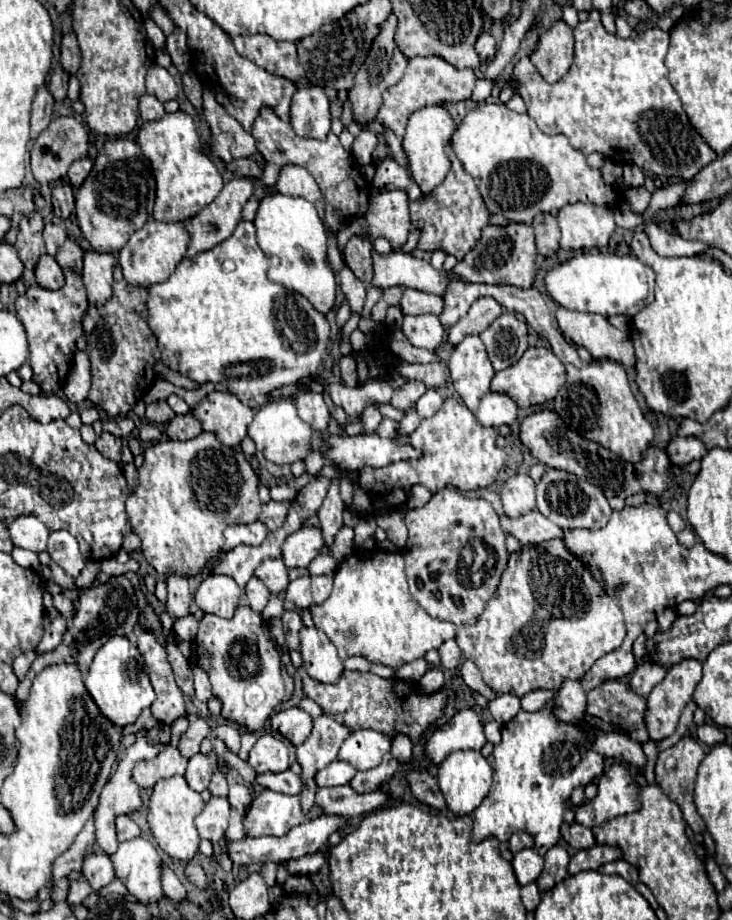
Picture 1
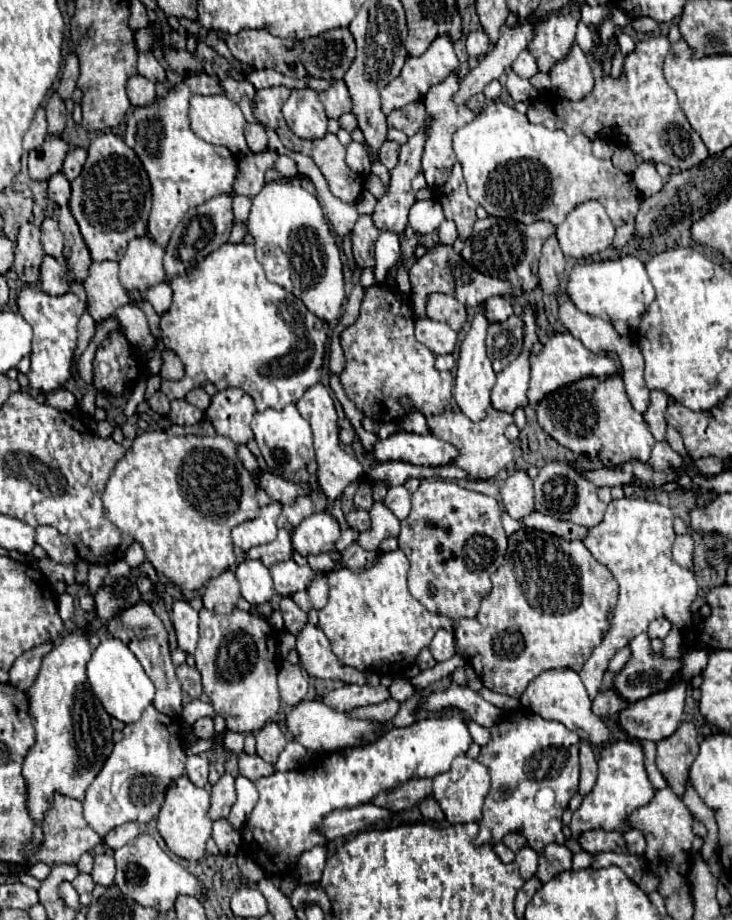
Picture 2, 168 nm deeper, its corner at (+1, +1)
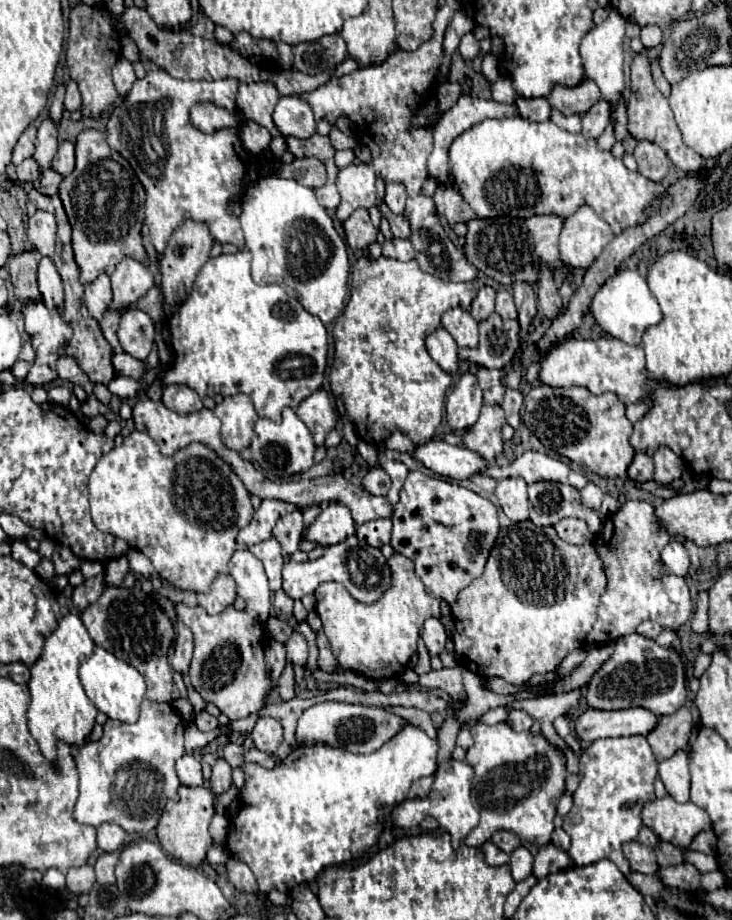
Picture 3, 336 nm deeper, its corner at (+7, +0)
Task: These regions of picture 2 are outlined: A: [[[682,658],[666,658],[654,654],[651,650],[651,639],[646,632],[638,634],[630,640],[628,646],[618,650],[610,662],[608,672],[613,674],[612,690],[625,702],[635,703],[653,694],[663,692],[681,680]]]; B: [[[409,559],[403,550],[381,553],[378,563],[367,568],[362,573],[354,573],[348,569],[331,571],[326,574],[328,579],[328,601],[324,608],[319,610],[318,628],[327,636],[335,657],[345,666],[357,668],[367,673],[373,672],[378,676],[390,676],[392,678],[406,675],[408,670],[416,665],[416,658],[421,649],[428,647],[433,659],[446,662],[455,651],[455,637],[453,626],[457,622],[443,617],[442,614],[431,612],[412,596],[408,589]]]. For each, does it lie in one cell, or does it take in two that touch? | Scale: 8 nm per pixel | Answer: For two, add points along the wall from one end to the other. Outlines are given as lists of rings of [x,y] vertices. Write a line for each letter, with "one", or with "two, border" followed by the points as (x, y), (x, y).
A: two, border (628, 646), (628, 658), (622, 667), (613, 674)
B: two, border (448, 630), (441, 627), (431, 637), (428, 646)

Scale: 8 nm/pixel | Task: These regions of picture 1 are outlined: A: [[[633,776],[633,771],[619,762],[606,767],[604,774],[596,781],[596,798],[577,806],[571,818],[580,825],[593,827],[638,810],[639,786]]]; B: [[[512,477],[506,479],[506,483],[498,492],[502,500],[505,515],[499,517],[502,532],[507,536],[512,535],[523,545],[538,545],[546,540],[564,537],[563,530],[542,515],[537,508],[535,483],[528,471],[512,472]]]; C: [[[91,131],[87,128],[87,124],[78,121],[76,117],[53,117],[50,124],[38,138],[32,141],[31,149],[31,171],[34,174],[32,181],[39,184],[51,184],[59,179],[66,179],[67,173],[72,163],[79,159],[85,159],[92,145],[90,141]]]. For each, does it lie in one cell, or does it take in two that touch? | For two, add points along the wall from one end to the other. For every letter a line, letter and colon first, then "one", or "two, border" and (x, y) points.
A: one
B: two, border (537, 508), (516, 517), (507, 516), (505, 513)
C: one

